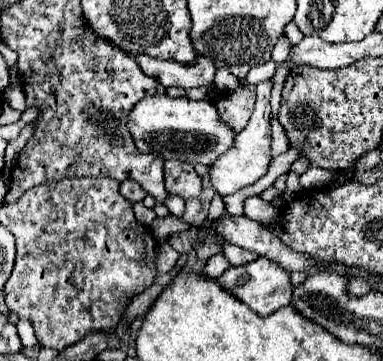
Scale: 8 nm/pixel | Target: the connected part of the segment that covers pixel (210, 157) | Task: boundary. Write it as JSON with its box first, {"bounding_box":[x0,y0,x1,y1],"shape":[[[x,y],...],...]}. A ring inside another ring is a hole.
{"bounding_box":[129,96,233,166],"shape":[[[149,96],[139,100],[129,112],[129,132],[137,150],[155,152],[163,160],[177,158],[183,162],[199,162],[209,166],[233,144],[233,130],[225,126],[211,102],[195,102],[189,98]]]}

